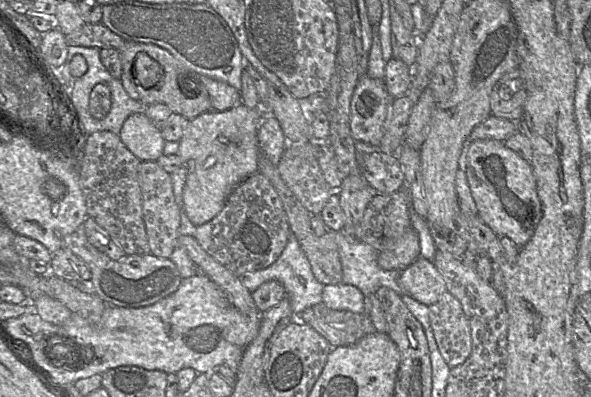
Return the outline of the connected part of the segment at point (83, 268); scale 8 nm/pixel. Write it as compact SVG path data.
M65 246L52 254L50 269L55 276L71 283L91 279L91 272L87 265Z

